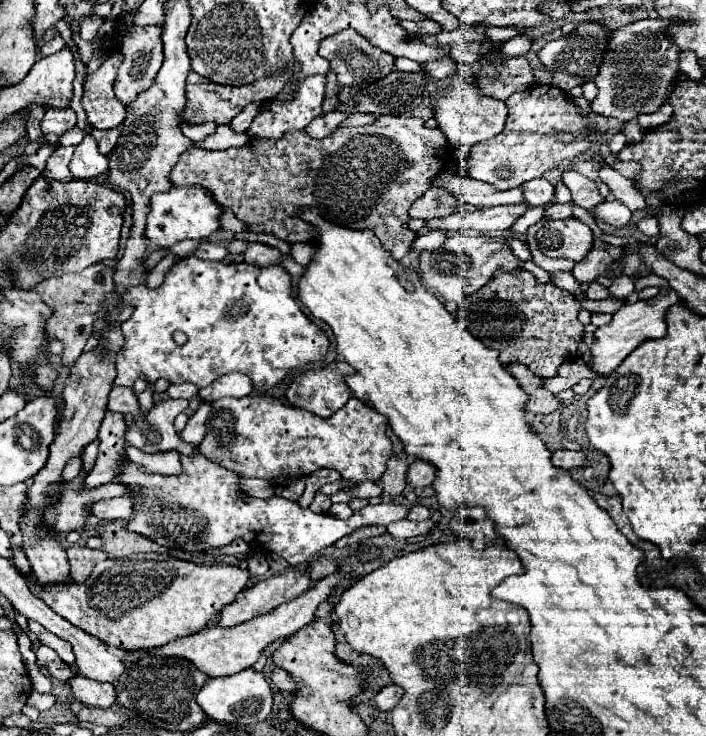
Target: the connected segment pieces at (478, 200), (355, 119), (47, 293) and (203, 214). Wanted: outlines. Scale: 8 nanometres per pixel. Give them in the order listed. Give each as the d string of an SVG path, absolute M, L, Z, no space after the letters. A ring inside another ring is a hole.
M446 168L442 174L438 174L432 184L452 190L462 202L474 204L478 208L490 208L500 204L520 204L524 202L524 186L512 188L506 192L498 192L492 184L474 180L464 174L454 174L450 168Z
M350 114L346 120L344 120L344 126L362 126L362 124L370 124L374 122L378 116L370 116L370 114Z
M92 264L92 266L88 266L76 274L64 274L60 278L48 278L34 288L52 310L52 316L46 318L46 334L64 344L62 366L68 370L76 364L78 356L82 354L86 340L92 334L92 324L96 318L94 314L100 310L104 294L110 292L114 286L112 276L114 276L114 268L110 268L106 264Z
M200 184L180 186L180 188L174 186L170 188L170 192L160 192L150 198L150 214L146 218L144 236L160 248L174 246L188 238L202 240L220 230L220 216L222 216L222 206Z

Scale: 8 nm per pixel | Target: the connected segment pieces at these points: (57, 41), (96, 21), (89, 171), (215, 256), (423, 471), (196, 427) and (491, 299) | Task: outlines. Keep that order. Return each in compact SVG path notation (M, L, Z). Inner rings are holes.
M58 32L54 38L50 38L42 48L40 48L40 56L48 56L48 54L54 54L54 52L58 52L58 50L62 50L66 46L66 42L64 42L64 38L62 38L62 34Z
M94 15L85 18L80 27L80 37L88 42L93 41L105 20Z
M86 132L86 138L82 140L82 144L76 146L74 156L70 160L70 172L74 178L80 178L80 180L86 180L86 178L94 180L100 174L108 172L108 158L98 152L98 146L92 140L90 132Z
M212 242L202 244L202 246L194 252L194 256L202 258L202 260L224 260L228 254L230 254L230 252L228 252L228 248L226 248L226 246L212 244Z
M414 460L406 472L406 482L412 486L412 488L424 488L424 486L430 486L432 480L436 476L436 470L432 464L428 462L422 462L422 460Z
M200 402L198 410L194 412L194 416L190 416L188 426L186 426L186 428L184 428L184 432L180 434L180 438L182 438L184 442L192 442L194 446L198 446L198 444L200 444L200 440L204 438L204 434L206 434L204 422L206 422L206 418L208 418L208 416L210 416L210 404Z
M500 268L490 278L490 284L482 286L474 296L468 296L468 306L458 312L458 320L484 346L500 350L500 362L504 366L522 362L534 374L550 378L558 374L564 362L578 356L578 346L584 336L584 326L578 320L580 310L580 300L556 284L542 284L528 270L518 268L506 272Z

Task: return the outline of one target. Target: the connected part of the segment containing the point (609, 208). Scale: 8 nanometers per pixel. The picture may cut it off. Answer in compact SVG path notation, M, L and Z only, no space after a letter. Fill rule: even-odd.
M604 200L602 204L598 204L598 208L590 208L588 210L596 220L604 220L606 224L612 224L616 228L628 224L632 212L620 202L620 200Z

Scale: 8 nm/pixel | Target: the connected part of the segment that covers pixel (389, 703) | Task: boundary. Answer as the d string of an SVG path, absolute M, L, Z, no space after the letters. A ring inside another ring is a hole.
M390 684L386 688L382 688L372 700L370 706L378 708L378 710L394 710L398 706L398 700L402 698L402 688L396 684Z

